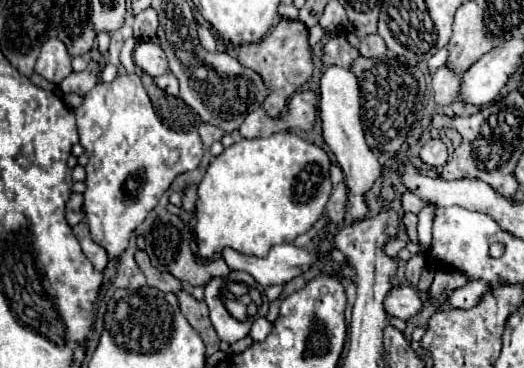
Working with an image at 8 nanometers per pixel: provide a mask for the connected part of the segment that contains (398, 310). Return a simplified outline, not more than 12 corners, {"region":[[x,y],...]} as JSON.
{"region":[[408,284],[392,286],[384,310],[408,320],[422,310],[420,292]]}

